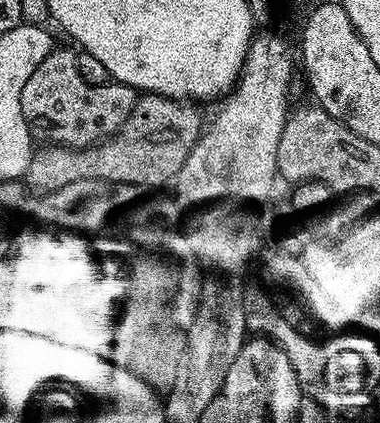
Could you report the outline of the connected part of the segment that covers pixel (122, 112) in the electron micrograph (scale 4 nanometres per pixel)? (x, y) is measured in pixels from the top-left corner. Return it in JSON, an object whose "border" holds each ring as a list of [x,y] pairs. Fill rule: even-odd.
{"border":[[[55,47],[48,59],[32,71],[28,83],[24,83],[20,103],[24,107],[24,119],[39,138],[46,137],[42,139],[55,145],[87,149],[111,137],[126,122],[139,94],[130,85],[88,83],[88,79],[80,75],[78,53],[70,49]]]}

